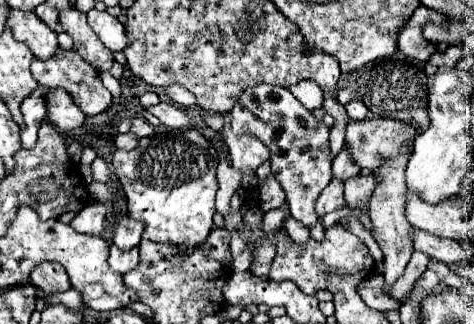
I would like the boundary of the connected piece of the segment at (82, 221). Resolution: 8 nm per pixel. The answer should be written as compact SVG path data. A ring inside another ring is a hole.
M91 204L75 214L71 220L71 228L83 234L101 234L105 230L105 206Z

